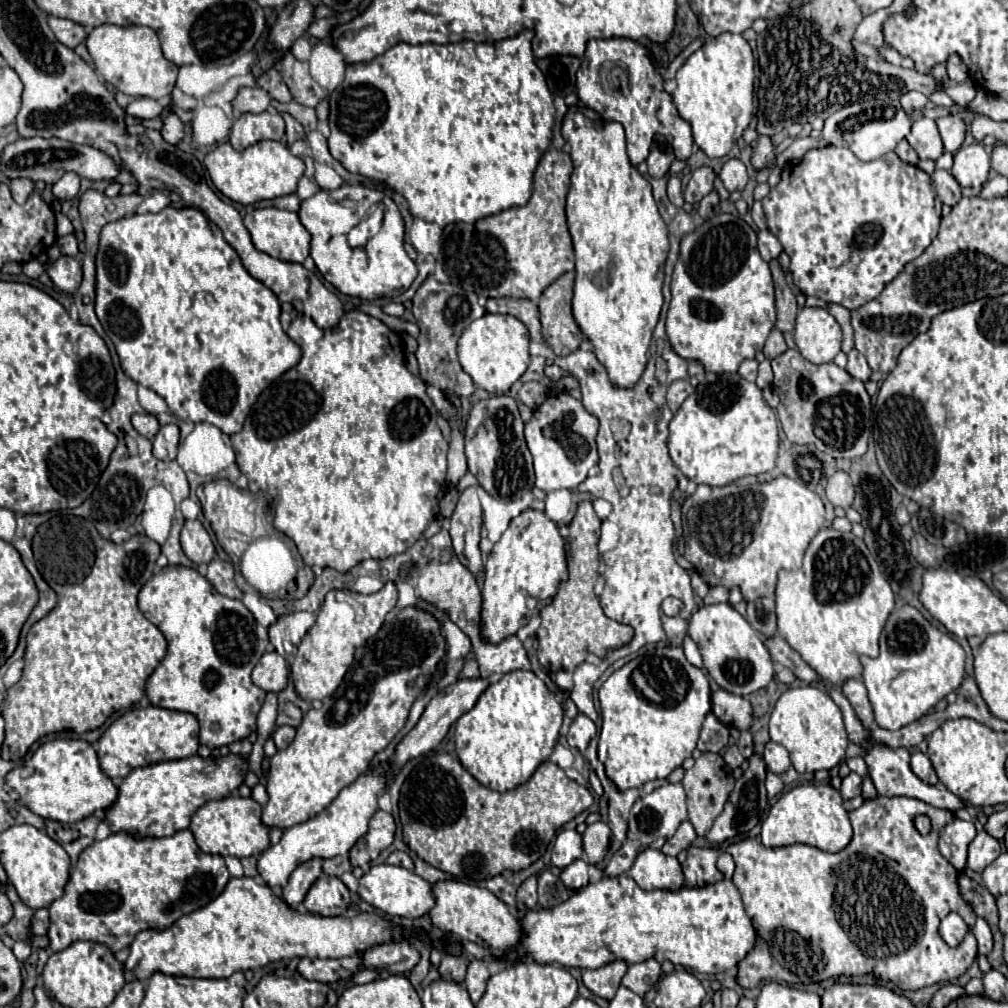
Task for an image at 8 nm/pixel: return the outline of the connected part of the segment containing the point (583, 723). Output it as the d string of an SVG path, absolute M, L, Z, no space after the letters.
M578 713L578 717L574 719L574 723L570 725L568 731L568 741L572 747L576 747L578 751L586 751L590 739L596 735L596 725L582 713Z

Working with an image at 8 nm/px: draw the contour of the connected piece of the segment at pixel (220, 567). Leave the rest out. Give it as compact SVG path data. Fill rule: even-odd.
M218 557L208 563L208 573L206 579L212 583L212 587L222 593L228 595L232 599L242 599L242 591L236 587L234 583L234 567L228 561L220 561Z

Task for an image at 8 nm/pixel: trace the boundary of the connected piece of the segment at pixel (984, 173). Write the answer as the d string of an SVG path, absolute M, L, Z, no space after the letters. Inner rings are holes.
M972 143L954 155L954 167L950 173L960 183L960 187L980 189L988 179L988 171L990 155L984 151L984 145Z

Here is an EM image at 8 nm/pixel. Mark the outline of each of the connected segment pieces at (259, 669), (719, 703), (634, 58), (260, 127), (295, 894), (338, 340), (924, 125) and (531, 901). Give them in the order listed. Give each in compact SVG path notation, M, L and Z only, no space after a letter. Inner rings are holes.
M264 653L252 671L252 681L264 691L280 693L288 683L288 667L278 653Z
M724 689L712 693L712 713L728 727L748 729L752 725L752 707L744 697L732 695Z
M592 39L588 43L584 59L578 70L578 81L576 81L578 99L582 101L584 107L596 111L602 117L602 121L622 123L622 127L626 131L626 141L628 141L628 159L634 167L638 163L646 161L646 157L650 153L651 144L657 132L655 127L658 127L656 114L662 95L666 92L662 83L664 83L662 77L656 73L652 61L648 59L646 49L640 43L630 41L630 39ZM606 61L620 61L620 63L628 65L628 85L630 85L628 95L614 97L614 95L602 91L598 73Z
M244 113L236 119L232 133L230 133L230 143L236 151L242 151L262 139L270 141L282 141L286 135L286 125L282 115L278 113Z
M312 859L308 863L302 863L288 879L288 883L282 887L282 901L292 907L298 909L298 905L304 901L308 889L312 887L312 883L320 877L322 873L322 861L320 859Z
M360 311L344 313L340 323L332 329L320 329L310 317L300 315L290 323L286 333L302 349L302 359L296 367L288 369L278 381L274 381L266 391L260 393L250 415L246 417L246 425L238 433L228 437L218 427L212 427L208 423L198 423L194 427L194 431L180 445L177 457L173 461L178 461L178 465L184 471L192 471L196 475L212 479L226 478L233 483L239 478L240 471L242 471L248 477L250 491L266 491L272 495L274 509L276 509L274 527L278 531L282 531L284 535L288 535L296 543L304 563L310 567L320 565L320 567L332 567L340 573L348 573L352 567L356 567L364 559L380 559L382 561L390 555L404 553L408 547L412 547L420 539L426 525L438 517L438 505L448 489L446 487L448 441L444 439L442 431L436 425L436 407L434 407L432 399L426 395L424 381L406 369L404 343L400 339L400 335L394 333L392 329L388 329L382 321L378 321L366 313L360 313Z
M920 117L912 125L912 133L906 137L912 149L918 153L920 159L932 159L936 161L944 149L942 149L942 139L936 129L936 121L928 117Z
M536 877L526 879L526 881L518 887L516 899L518 899L518 903L526 905L528 909L536 909L536 907L538 907L538 903L536 903Z

